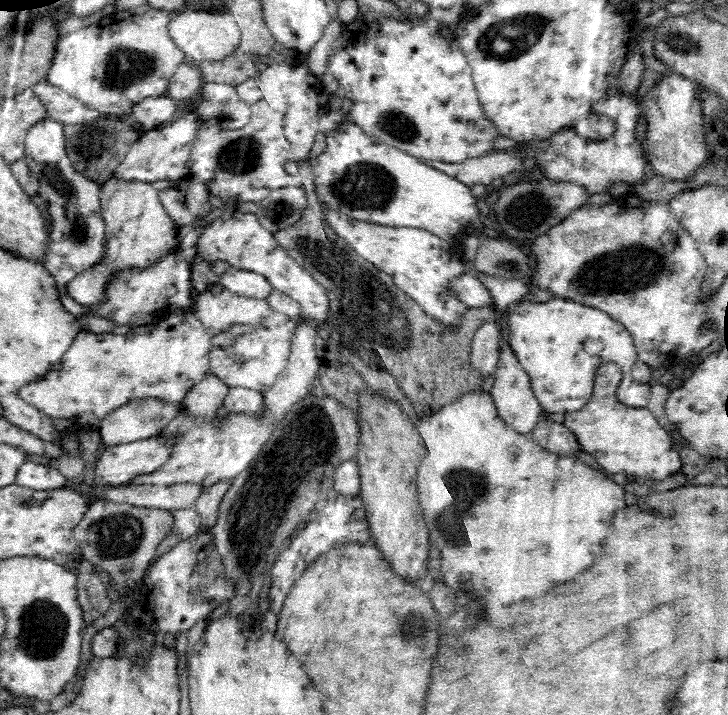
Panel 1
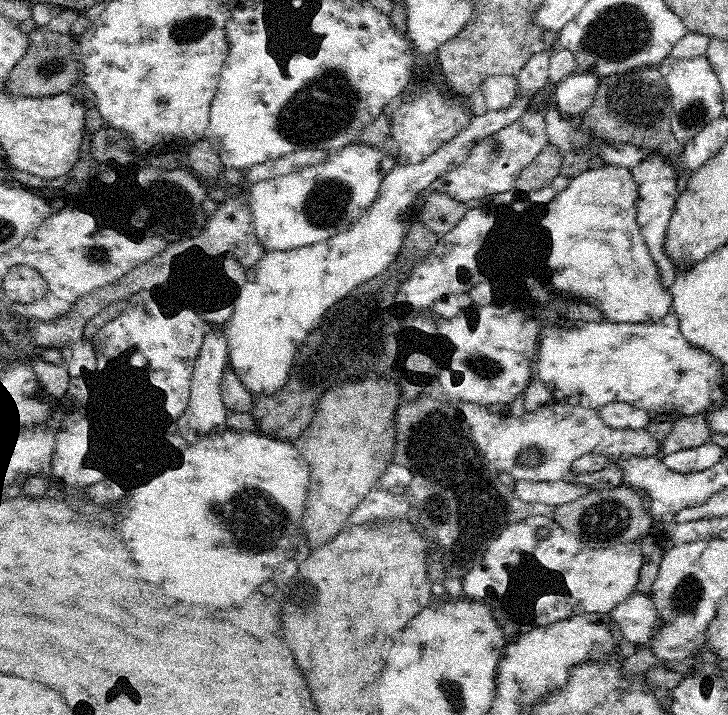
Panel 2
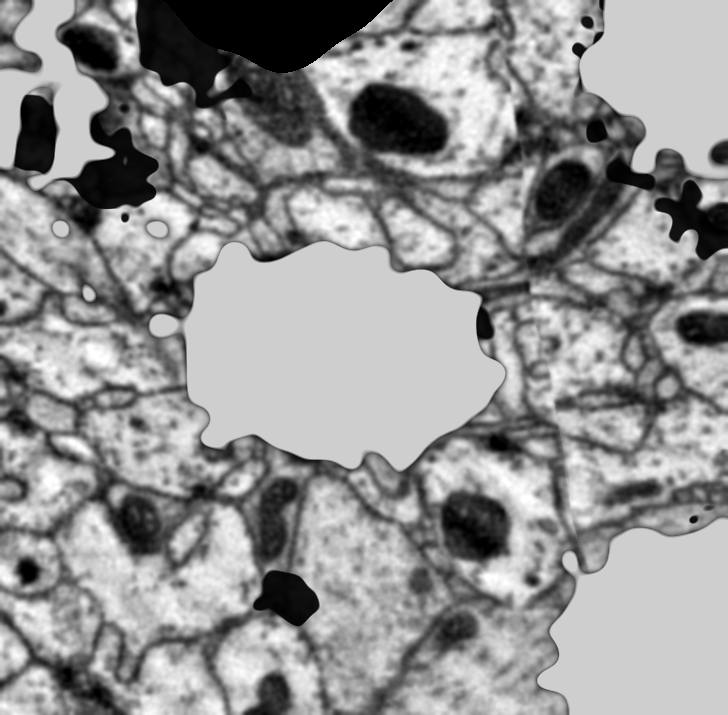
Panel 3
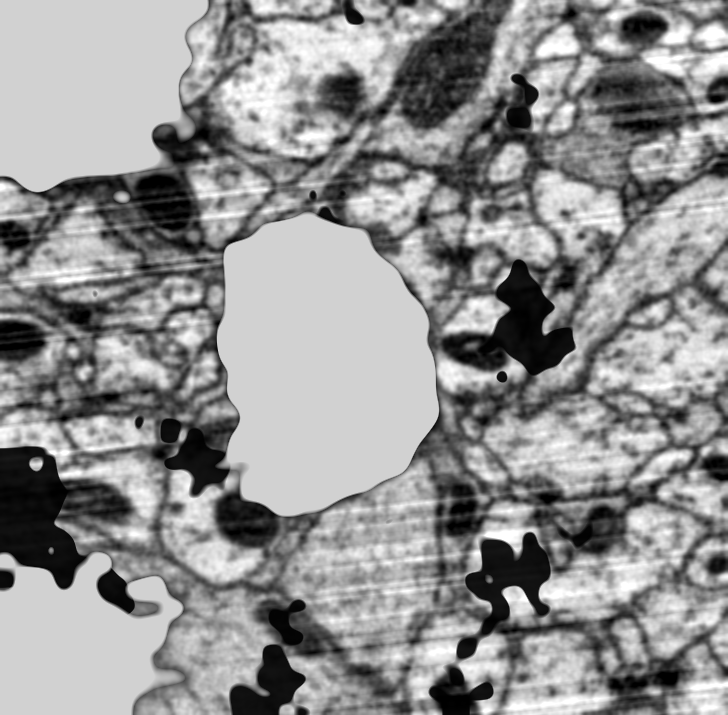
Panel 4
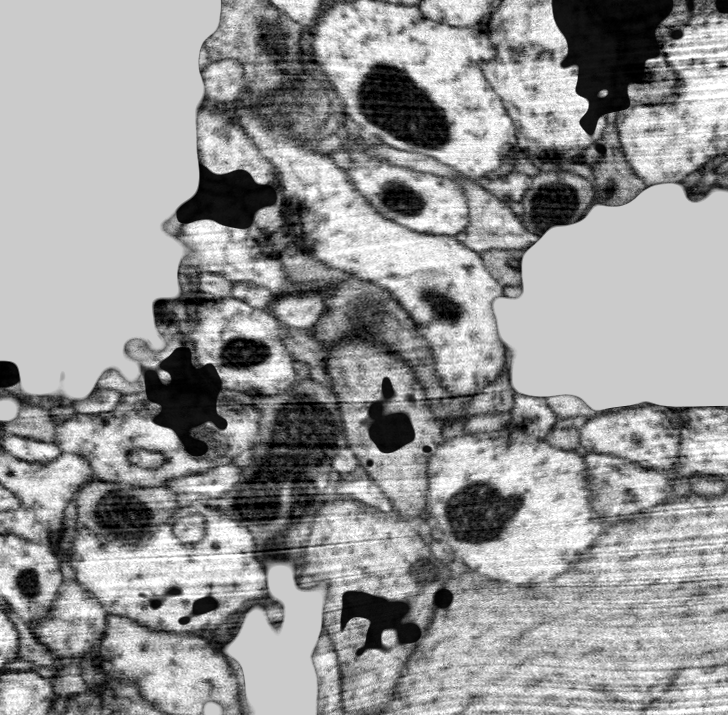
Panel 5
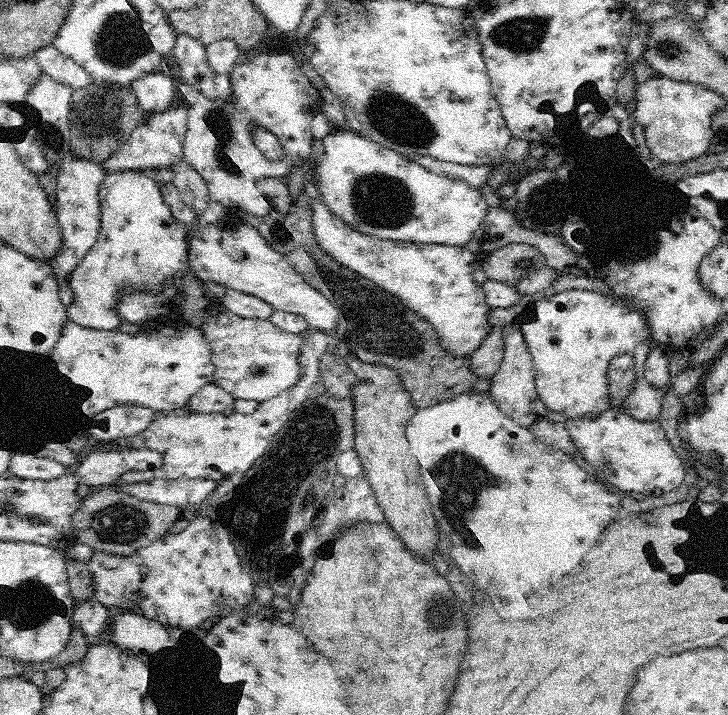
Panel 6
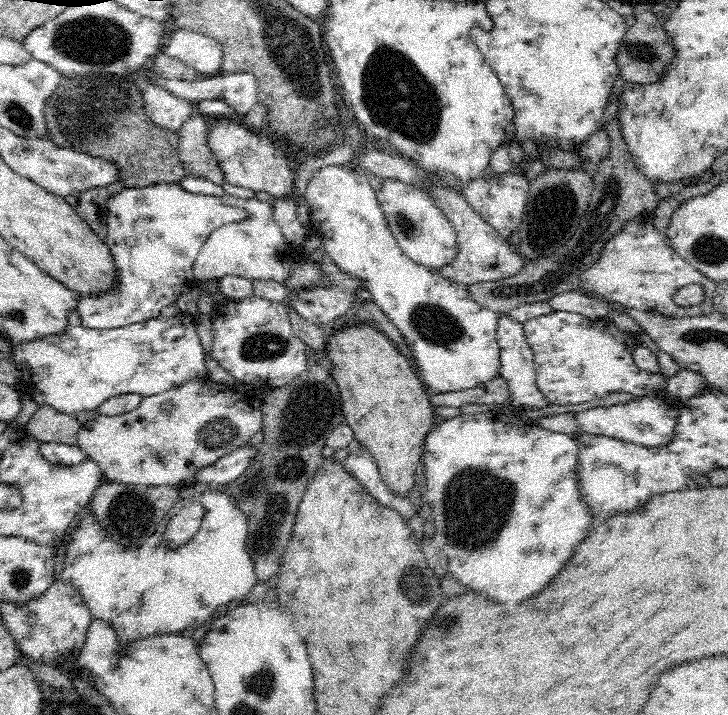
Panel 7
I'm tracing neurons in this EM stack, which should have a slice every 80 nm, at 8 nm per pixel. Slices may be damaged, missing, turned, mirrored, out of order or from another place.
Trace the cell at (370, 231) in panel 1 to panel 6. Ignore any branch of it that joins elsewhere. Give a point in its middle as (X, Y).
(440, 281)

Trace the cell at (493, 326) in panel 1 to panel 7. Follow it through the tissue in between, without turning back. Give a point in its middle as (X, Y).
(494, 392)

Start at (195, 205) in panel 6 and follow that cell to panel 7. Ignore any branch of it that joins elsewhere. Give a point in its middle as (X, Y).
(196, 157)

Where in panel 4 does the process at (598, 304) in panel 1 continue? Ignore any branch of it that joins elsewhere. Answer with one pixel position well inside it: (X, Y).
(78, 250)

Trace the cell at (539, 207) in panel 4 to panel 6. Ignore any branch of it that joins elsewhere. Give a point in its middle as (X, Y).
(140, 244)

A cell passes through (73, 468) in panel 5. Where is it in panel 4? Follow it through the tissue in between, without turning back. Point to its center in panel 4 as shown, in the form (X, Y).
(723, 469)

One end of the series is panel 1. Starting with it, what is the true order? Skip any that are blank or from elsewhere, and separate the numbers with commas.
1, 6, 2, 5, 7, 3, 4

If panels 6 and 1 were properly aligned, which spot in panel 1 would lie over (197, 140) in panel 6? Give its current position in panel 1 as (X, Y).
(203, 149)

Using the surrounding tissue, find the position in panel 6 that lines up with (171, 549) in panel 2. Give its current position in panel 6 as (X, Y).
(544, 537)

